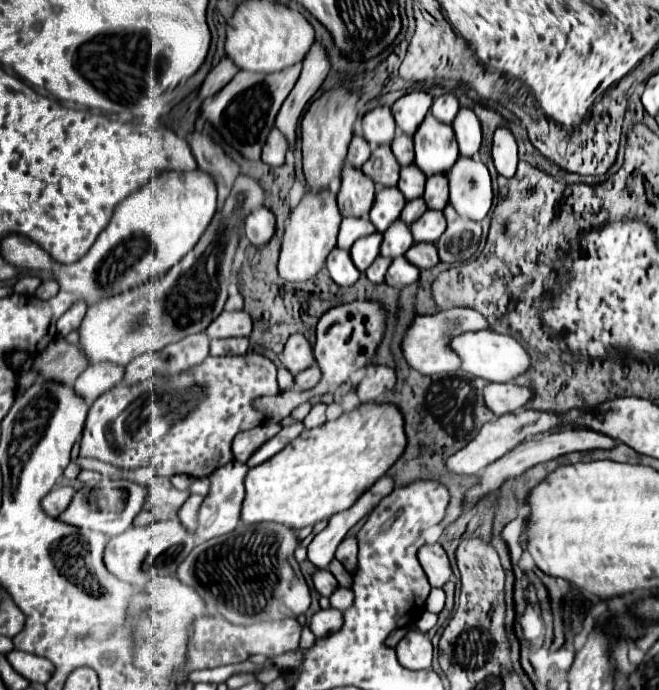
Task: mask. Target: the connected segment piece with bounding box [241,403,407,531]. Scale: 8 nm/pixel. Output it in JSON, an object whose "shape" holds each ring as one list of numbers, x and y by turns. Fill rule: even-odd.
{"shape":[[363,403,347,415,341,415,335,421,327,421,321,427,305,429,291,445,287,445,281,453,271,457,269,461,249,469,245,477,245,501,241,509,241,521,247,525,253,523,281,523,289,529,303,529,307,525,315,525,323,519,331,519,335,513,349,509,365,491,369,491,379,477,387,473,387,469,399,459,405,449,405,433,403,433,403,417,395,405,379,405,379,403]]}

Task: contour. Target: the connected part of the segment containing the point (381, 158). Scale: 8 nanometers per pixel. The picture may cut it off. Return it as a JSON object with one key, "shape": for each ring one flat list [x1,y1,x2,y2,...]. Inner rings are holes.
{"shape":[[381,145,373,151,371,159,363,165,363,173,381,187,395,187,399,181,399,163,389,145]]}

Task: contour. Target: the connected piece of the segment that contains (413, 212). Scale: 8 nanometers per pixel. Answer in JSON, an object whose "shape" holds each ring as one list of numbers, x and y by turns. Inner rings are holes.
{"shape":[[413,199,413,201,409,201,409,203,405,205,405,209,403,209,403,213,401,213,399,219,405,221,405,225,411,225,411,223,417,221,425,211,427,211,425,201,423,201,423,199]]}

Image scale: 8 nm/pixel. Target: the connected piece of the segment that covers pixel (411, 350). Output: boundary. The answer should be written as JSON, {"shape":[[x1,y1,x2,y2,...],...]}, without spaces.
{"shape":[[467,309,467,317,461,319,461,321,451,321,449,311,415,317,413,323,409,325,409,329,405,331,403,339,401,339,401,351,403,351,403,357,409,363,409,367,419,371,421,375,449,373,449,371,459,369,459,365,461,365,459,357,449,349,449,341,459,333,479,331,479,329,487,329,487,321,473,309]]}

